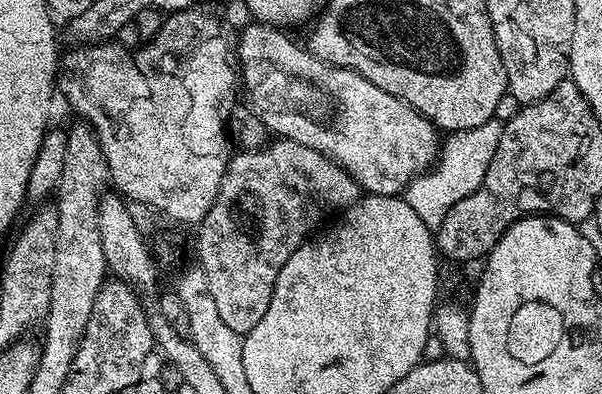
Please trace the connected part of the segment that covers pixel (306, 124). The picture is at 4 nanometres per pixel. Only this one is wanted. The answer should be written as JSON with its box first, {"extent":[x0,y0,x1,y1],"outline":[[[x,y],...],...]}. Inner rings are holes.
{"extent":[237,23,441,197],"outline":[[[262,23],[250,24],[244,27],[239,45],[237,41],[237,69],[241,74],[242,88],[244,85],[251,96],[249,108],[272,134],[324,153],[359,184],[360,190],[376,197],[402,194],[414,177],[419,177],[435,164],[441,148],[441,133],[428,117],[397,99],[397,95],[381,91],[381,87],[369,83],[365,75],[317,59],[310,48],[303,46],[302,49],[297,42],[290,41],[284,30]]]}

